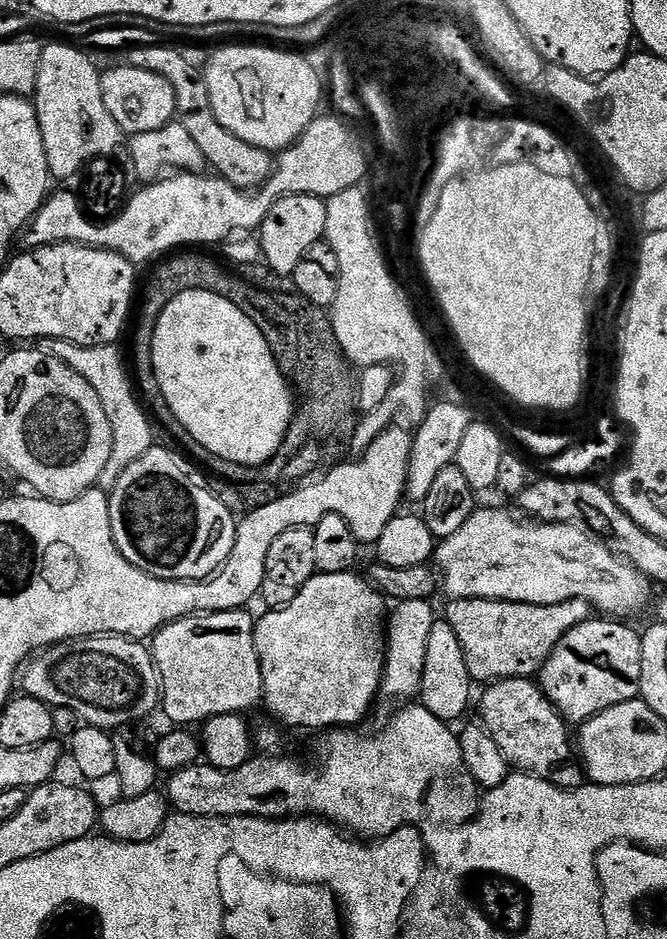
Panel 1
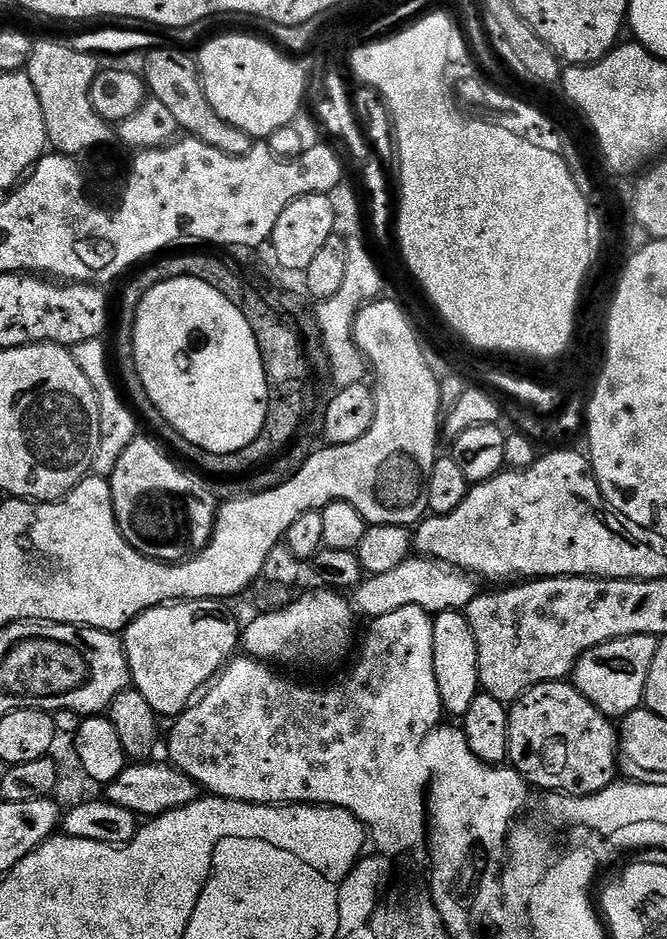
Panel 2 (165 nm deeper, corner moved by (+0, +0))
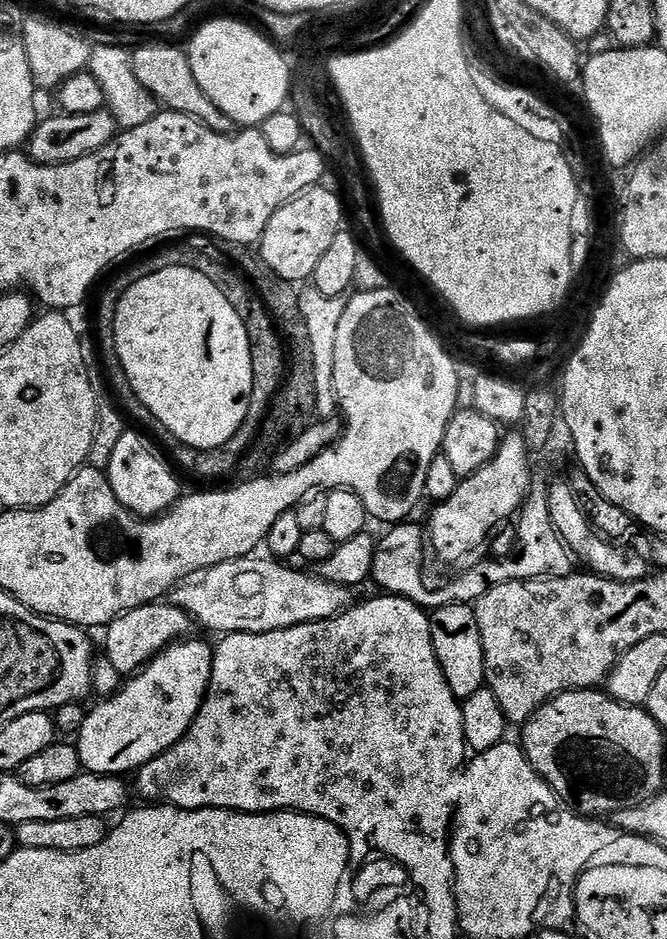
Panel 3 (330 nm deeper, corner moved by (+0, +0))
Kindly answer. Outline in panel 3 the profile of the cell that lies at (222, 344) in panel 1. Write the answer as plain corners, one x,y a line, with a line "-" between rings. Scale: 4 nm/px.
169,266
166,270
158,270
138,282
134,282
134,286
127,288
120,296
116,307
114,338
111,347
116,349
116,360
123,366
134,394
138,394
138,398
146,406
146,410
150,410
150,414
154,414
154,418
158,418
158,422
162,422
162,426
166,426
166,430
170,430
170,434
186,446
202,450
220,448
226,442
230,442
230,438
234,438
234,434
238,434
242,422
246,422
246,414
250,410
250,398
254,390
254,366
250,362
250,338
239,310
230,306
226,294
222,294
222,290
218,290
218,286
214,286
214,282
210,282
210,278
206,278
206,274
186,266

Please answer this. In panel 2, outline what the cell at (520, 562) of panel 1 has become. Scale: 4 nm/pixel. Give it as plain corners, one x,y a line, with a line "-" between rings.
410,558
386,574
368,576
351,593
350,600
361,617
375,618
382,614
394,614
402,606
418,606
429,614
458,612
467,609
469,602
478,594
477,581
459,568
451,568
440,560

